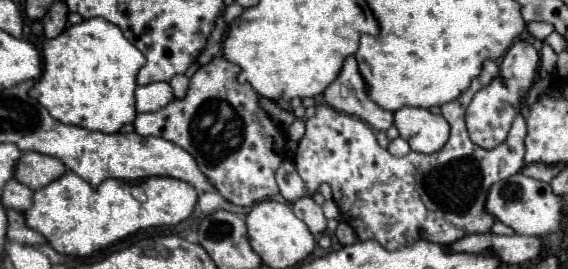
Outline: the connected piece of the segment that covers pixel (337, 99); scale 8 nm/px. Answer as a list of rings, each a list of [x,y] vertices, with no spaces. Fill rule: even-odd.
[[[347,56],[347,58],[345,58],[343,68],[341,68],[337,80],[325,88],[325,102],[327,102],[329,106],[333,106],[335,110],[339,110],[339,112],[355,114],[357,118],[369,122],[375,130],[387,130],[387,128],[391,126],[391,118],[389,118],[387,114],[393,114],[393,112],[381,110],[381,108],[367,96],[367,92],[365,92],[365,82],[363,82],[363,78],[361,78],[361,74],[359,74],[359,70],[357,70],[355,56]]]

